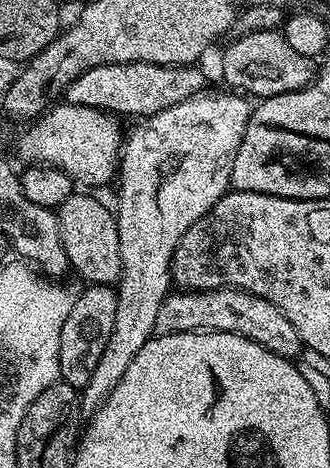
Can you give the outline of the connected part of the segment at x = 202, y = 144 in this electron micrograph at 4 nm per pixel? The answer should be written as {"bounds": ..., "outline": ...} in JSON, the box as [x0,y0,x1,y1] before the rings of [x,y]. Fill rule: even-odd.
{"bounds":[79,91,252,417],"outline":[[[224,91],[217,95],[201,93],[193,99],[182,101],[182,105],[174,105],[170,109],[162,109],[162,113],[147,116],[143,121],[137,122],[140,124],[123,144],[118,160],[120,200],[116,207],[114,203],[121,270],[118,286],[115,288],[114,329],[110,333],[110,341],[106,341],[106,349],[102,349],[102,357],[98,357],[98,365],[94,365],[94,373],[90,373],[90,381],[86,381],[79,392],[81,416],[92,417],[99,410],[110,397],[114,385],[118,385],[118,381],[122,379],[122,373],[126,373],[126,369],[130,367],[130,361],[138,357],[138,349],[142,349],[142,345],[153,338],[158,309],[170,294],[172,258],[176,246],[180,244],[186,229],[199,221],[232,187],[234,157],[238,153],[238,145],[242,145],[252,107],[243,94]]]}

